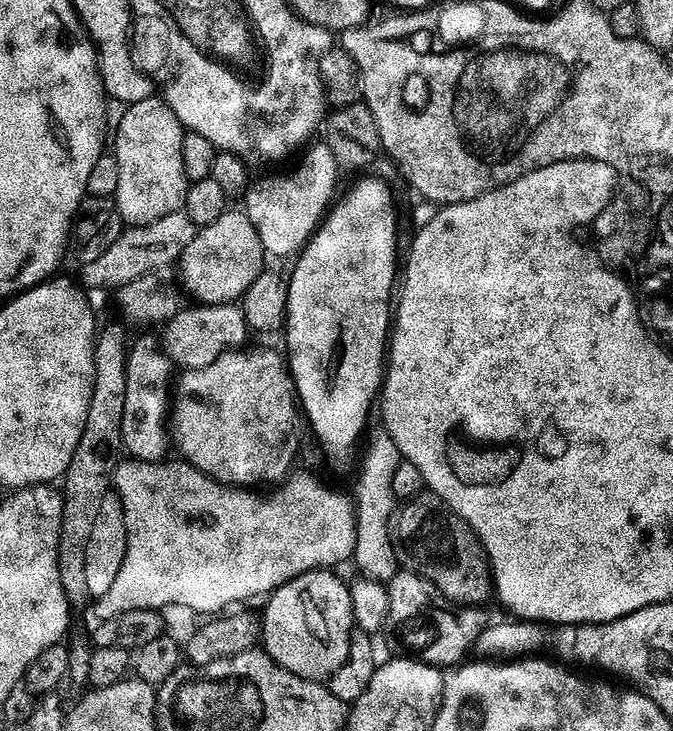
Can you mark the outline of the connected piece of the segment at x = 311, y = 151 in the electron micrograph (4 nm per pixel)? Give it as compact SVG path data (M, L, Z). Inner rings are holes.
M309 143L306 151L296 162L296 168L290 169L289 172L280 172L277 176L264 176L261 180L253 179L242 196L243 211L248 213L254 230L258 230L258 238L262 238L262 246L269 257L295 257L308 243L337 195L338 169L328 144Z

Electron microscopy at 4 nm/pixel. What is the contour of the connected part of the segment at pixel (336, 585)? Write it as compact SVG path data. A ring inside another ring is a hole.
M326 568L304 572L272 589L263 601L264 617L262 614L258 620L262 650L278 666L298 674L298 678L324 682L346 662L354 631L351 594L349 585L334 573Z

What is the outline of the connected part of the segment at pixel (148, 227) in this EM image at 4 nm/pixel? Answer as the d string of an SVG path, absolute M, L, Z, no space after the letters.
M183 210L166 214L166 218L158 218L158 222L125 227L120 236L114 238L110 250L98 254L94 262L86 262L79 269L80 276L84 279L83 287L118 290L126 282L134 282L134 278L142 278L142 274L167 269L171 260L172 263L179 261L182 250L190 246L197 231L196 224L190 222L190 218Z

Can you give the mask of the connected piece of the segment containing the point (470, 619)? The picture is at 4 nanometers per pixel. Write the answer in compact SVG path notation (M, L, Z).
M397 571L387 581L386 589L389 602L386 632L392 635L393 642L404 651L401 653L405 657L420 660L423 664L459 665L465 659L463 656L473 651L480 631L486 627L486 619L479 607L453 604L416 572Z

